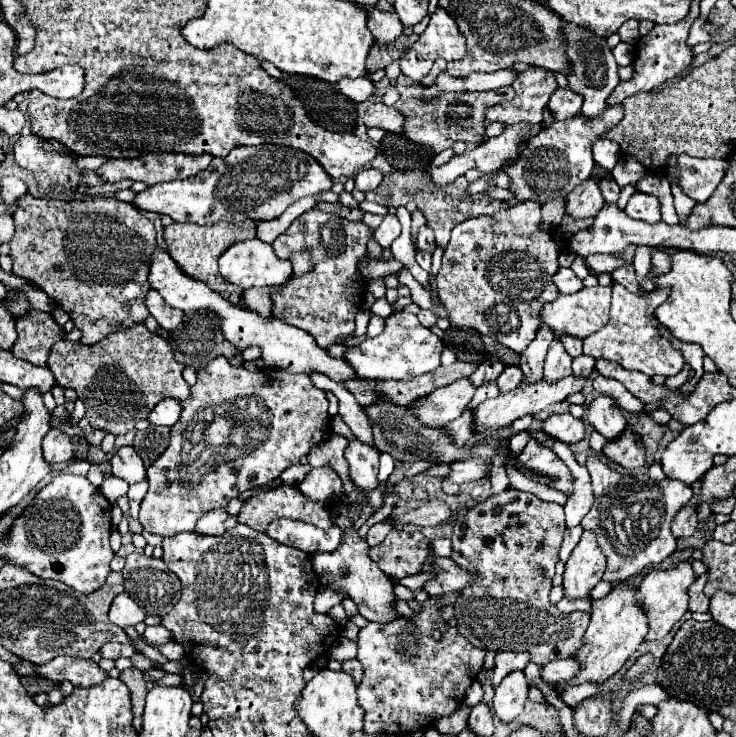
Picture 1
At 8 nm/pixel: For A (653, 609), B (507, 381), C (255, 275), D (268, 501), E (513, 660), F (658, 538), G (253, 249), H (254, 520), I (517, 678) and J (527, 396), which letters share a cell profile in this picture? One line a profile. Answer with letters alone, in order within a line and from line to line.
A
B
C G
D H
E
F
I
J

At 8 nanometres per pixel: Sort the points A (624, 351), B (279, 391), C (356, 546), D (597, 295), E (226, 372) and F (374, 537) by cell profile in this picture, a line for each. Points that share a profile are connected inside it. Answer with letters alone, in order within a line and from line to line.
A
B E
C
D
F

